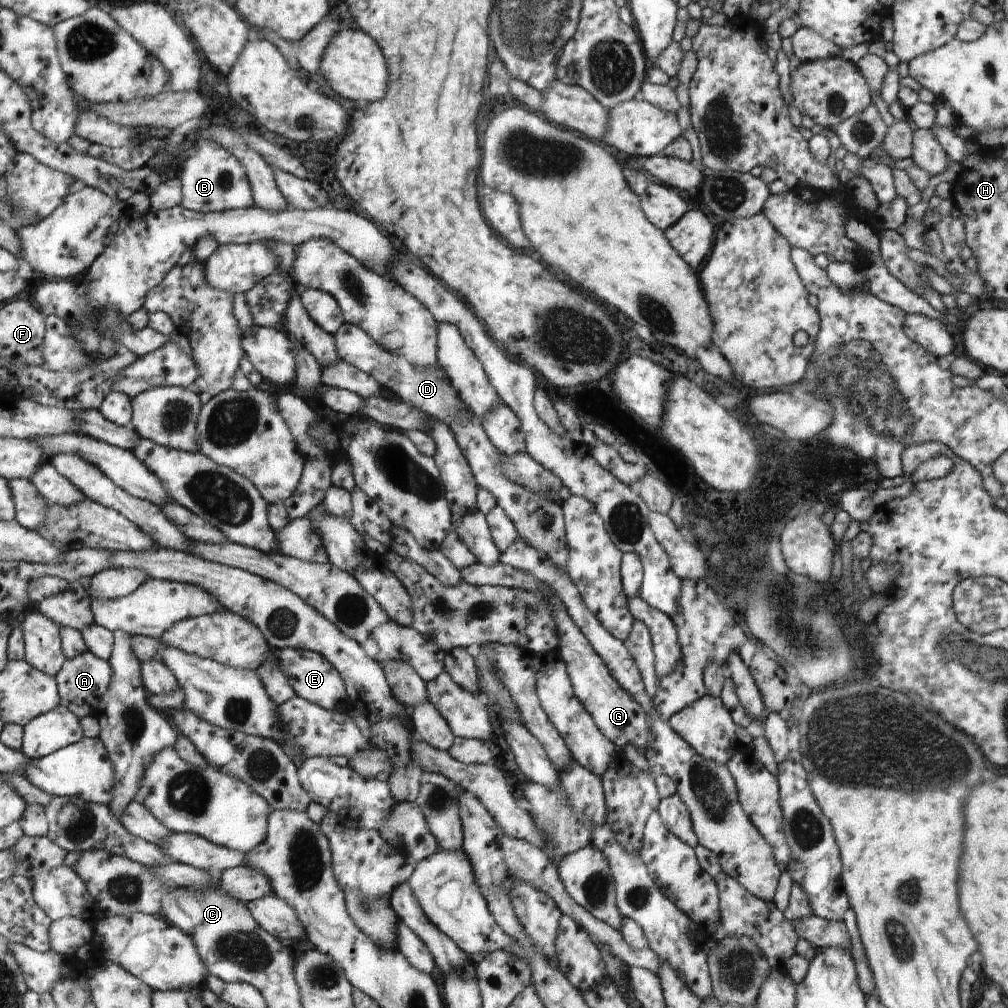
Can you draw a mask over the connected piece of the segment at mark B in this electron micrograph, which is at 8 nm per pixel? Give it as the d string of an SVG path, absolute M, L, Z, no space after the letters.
M196 139L188 143L180 163L182 182L181 206L199 213L250 209L255 206L254 191L245 166L230 151L212 139Z

